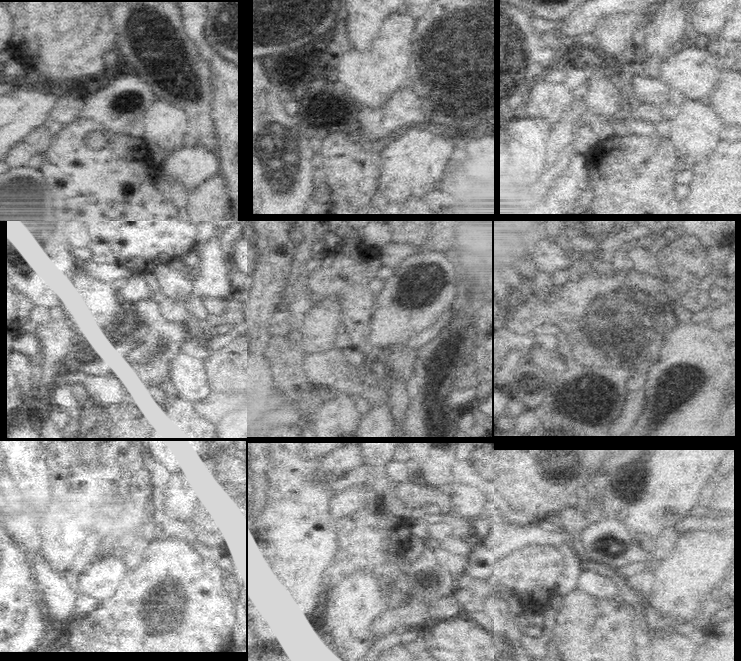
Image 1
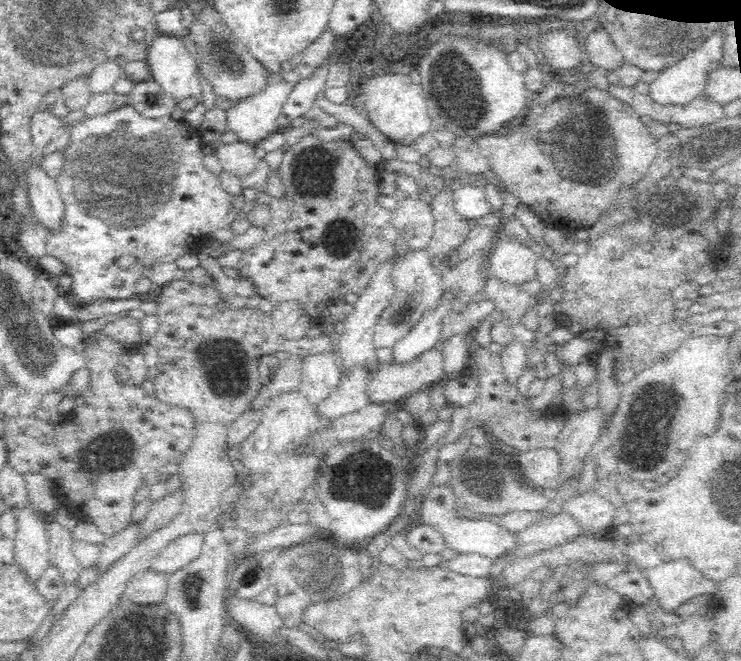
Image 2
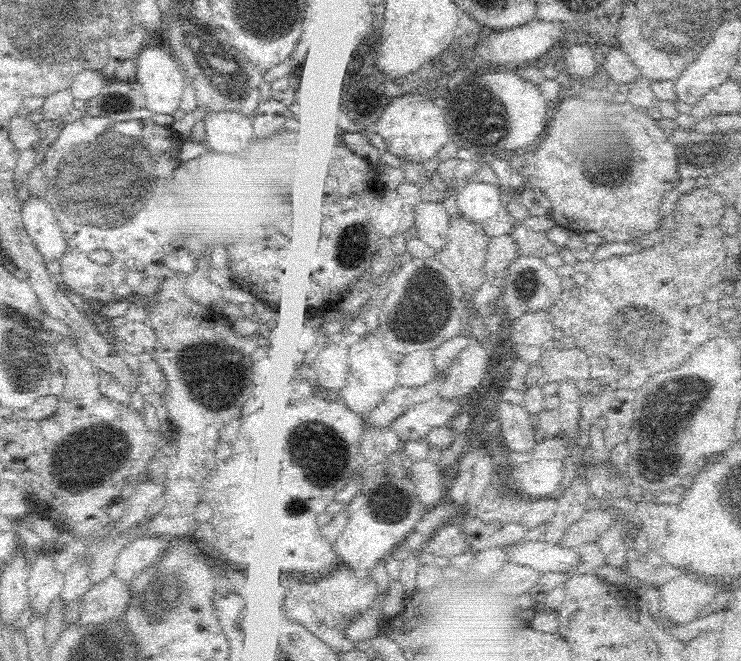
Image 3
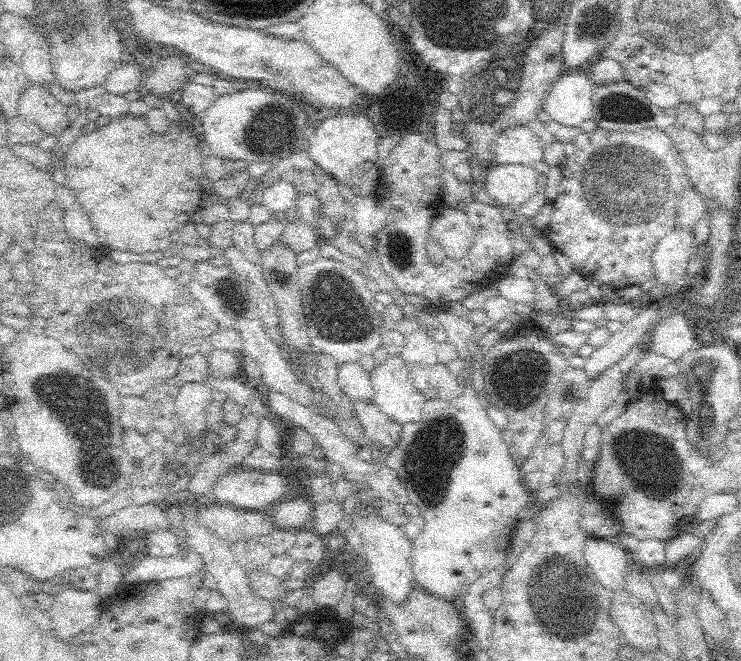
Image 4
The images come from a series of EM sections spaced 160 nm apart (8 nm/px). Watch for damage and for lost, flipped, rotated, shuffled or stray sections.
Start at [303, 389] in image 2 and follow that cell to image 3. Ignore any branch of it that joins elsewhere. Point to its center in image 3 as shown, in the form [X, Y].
[331, 365]

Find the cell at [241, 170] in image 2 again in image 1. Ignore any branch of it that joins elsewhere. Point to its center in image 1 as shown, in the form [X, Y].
[209, 207]

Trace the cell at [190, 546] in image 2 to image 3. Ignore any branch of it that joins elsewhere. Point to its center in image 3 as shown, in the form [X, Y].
[135, 558]

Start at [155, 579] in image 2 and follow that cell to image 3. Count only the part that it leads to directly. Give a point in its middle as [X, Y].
[107, 601]

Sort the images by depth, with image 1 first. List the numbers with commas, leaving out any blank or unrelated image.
1, 4, 3, 2

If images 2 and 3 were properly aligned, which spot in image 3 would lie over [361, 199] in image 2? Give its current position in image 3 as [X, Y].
[372, 200]

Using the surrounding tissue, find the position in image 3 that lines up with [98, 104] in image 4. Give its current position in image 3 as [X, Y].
[654, 105]

